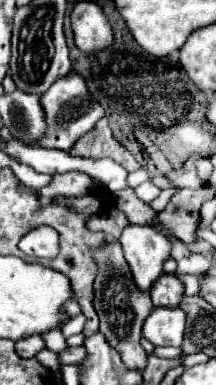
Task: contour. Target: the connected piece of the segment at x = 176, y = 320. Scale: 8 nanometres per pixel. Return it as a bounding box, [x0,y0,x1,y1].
[142,307,186,347]

